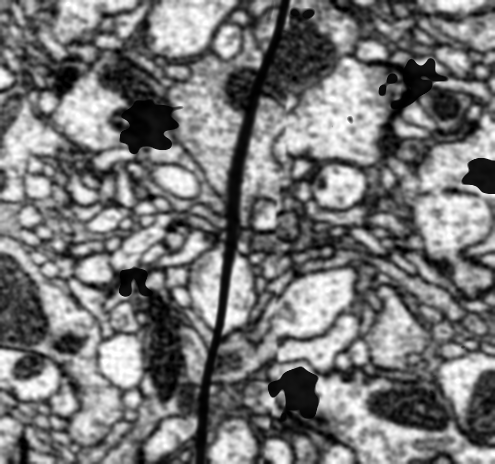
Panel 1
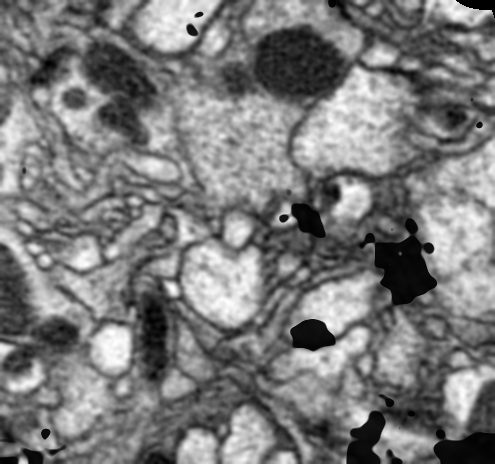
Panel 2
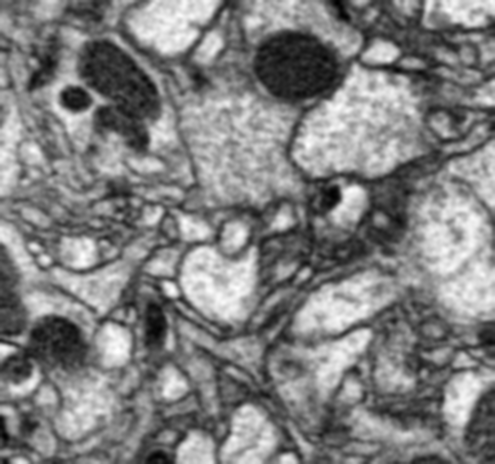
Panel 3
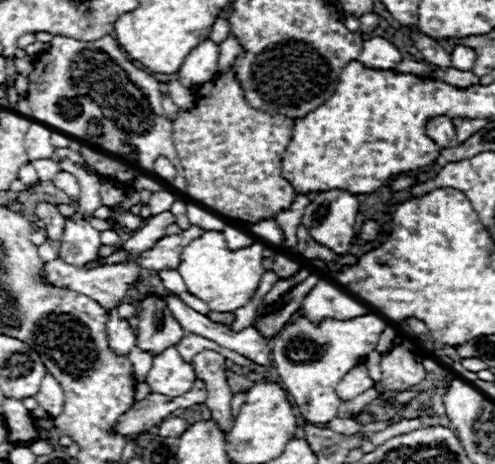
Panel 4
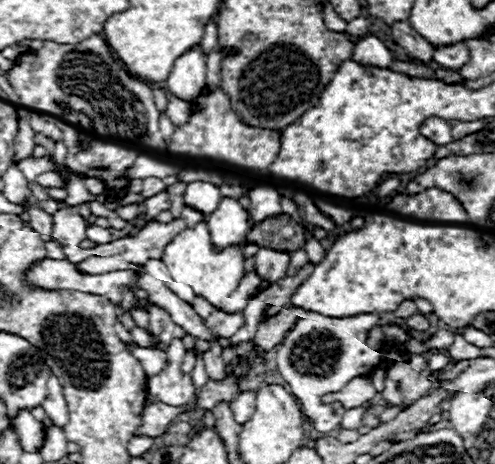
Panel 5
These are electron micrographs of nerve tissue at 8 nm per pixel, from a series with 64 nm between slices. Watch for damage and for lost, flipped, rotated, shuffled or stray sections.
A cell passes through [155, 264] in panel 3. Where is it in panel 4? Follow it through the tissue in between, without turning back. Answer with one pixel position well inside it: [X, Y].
[165, 255]

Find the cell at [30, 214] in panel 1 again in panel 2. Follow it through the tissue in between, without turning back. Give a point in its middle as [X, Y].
[28, 211]

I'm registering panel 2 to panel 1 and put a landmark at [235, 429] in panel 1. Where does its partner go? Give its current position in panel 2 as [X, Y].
[246, 422]

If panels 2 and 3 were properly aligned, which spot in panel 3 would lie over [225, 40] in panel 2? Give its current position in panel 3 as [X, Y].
[225, 40]

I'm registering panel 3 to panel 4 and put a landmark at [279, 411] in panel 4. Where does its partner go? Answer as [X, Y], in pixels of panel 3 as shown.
[271, 424]

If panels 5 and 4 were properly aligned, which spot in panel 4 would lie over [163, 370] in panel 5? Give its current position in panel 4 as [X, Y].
[157, 365]

